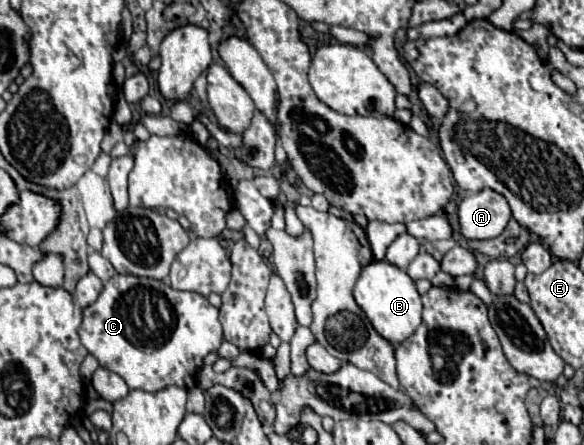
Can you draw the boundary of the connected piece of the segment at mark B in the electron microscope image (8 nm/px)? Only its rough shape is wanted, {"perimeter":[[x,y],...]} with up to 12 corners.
{"perimeter":[[388,261],[360,271],[354,299],[394,345],[422,323],[414,279]]}

